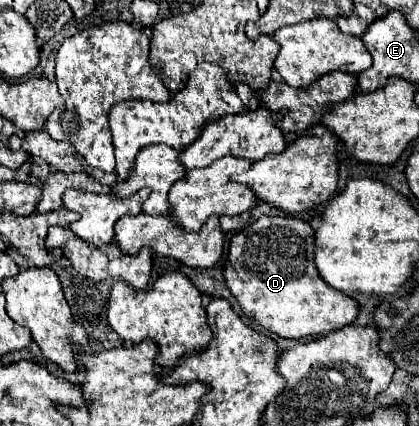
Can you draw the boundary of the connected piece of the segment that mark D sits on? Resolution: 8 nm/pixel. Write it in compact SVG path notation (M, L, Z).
M259 217L245 231L233 235L229 245L229 257L223 265L223 277L229 291L241 305L245 317L255 319L267 331L285 339L303 339L309 335L327 335L335 329L351 325L359 313L357 301L341 291L331 291L321 283L317 269L313 267L313 229L307 221L295 217Z

